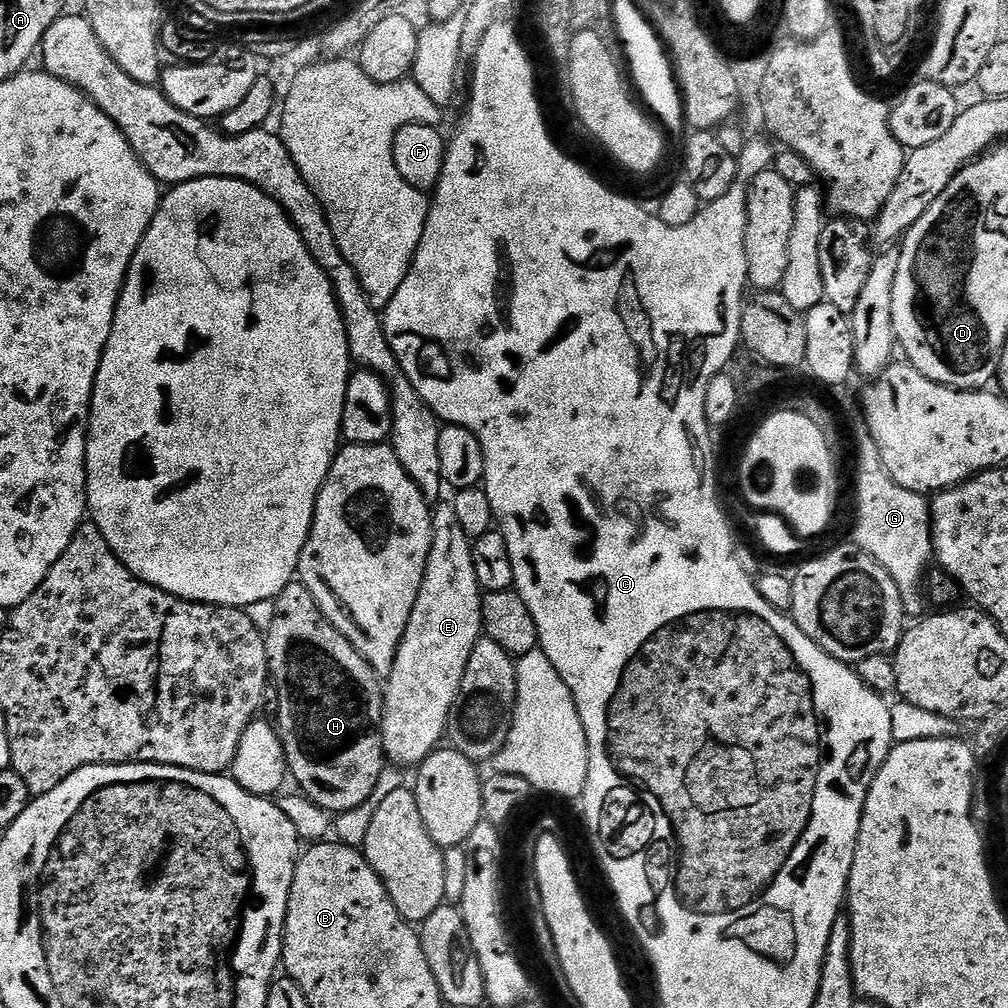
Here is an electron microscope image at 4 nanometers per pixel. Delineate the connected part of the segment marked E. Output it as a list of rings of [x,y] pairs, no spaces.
[[[451,502],[435,505],[432,527],[432,549],[424,585],[396,662],[386,676],[384,721],[380,729],[387,759],[396,766],[418,766],[441,747],[440,739],[443,736],[445,739],[460,700],[460,687],[472,651],[484,632],[484,596],[474,570],[474,544],[458,523]]]

